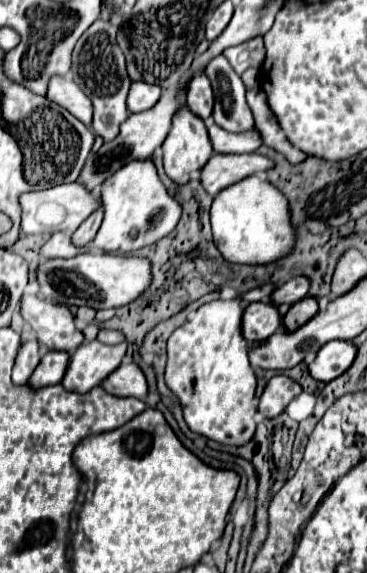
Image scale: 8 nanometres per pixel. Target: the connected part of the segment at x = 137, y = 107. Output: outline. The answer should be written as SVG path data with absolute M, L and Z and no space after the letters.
M132 82L130 94L128 94L128 110L134 112L144 112L150 110L160 98L160 88L150 86L146 82Z

